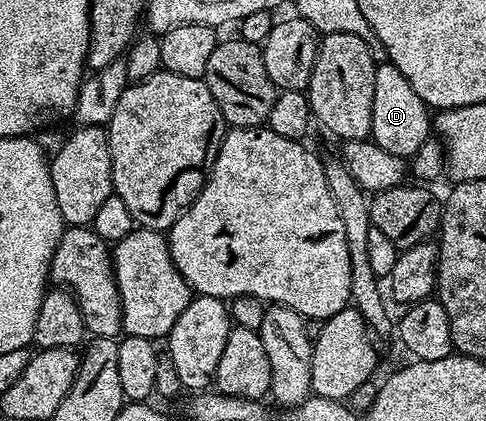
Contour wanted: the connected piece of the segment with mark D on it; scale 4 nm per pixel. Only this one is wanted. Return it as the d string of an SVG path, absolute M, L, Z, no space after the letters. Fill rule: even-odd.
M387 62L377 63L374 74L374 122L371 139L376 141L382 150L390 150L390 154L411 158L415 156L418 146L430 139L434 124L430 119L427 104L414 94L414 86L402 78L402 70Z

